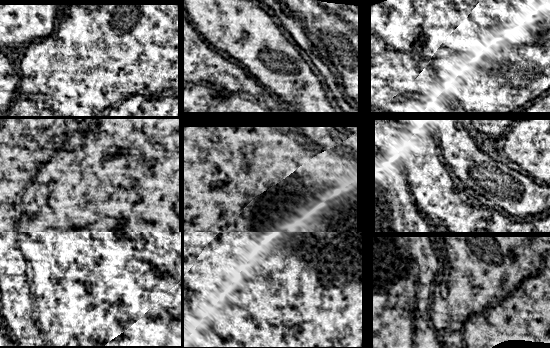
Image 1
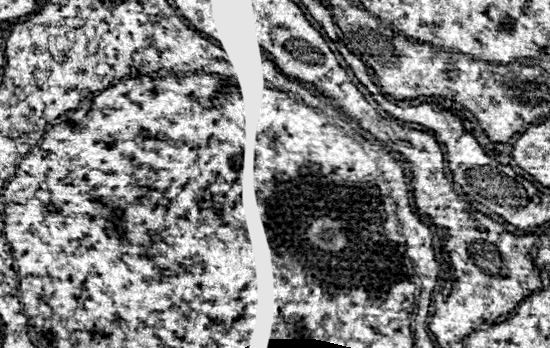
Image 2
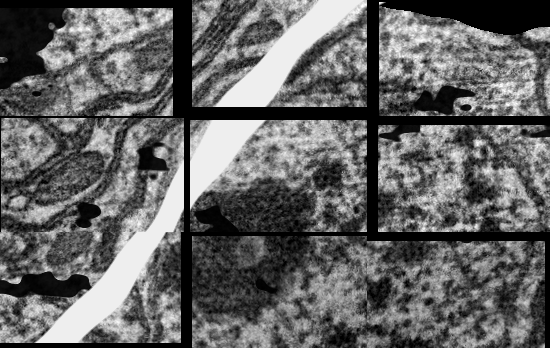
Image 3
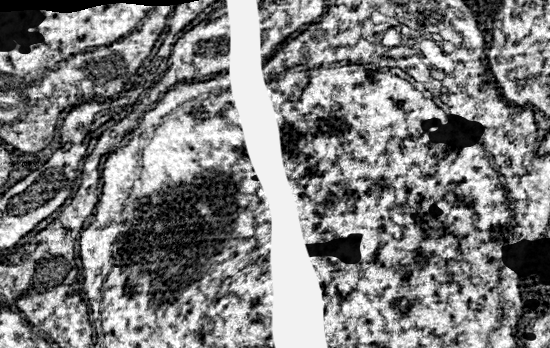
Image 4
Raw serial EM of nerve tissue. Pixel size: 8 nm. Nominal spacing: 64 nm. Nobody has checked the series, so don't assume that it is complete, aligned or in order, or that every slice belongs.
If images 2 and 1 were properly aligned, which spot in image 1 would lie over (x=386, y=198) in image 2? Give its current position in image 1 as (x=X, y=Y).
(x=389, y=190)

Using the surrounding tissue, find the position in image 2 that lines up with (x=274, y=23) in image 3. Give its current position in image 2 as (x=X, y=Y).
(x=286, y=39)

